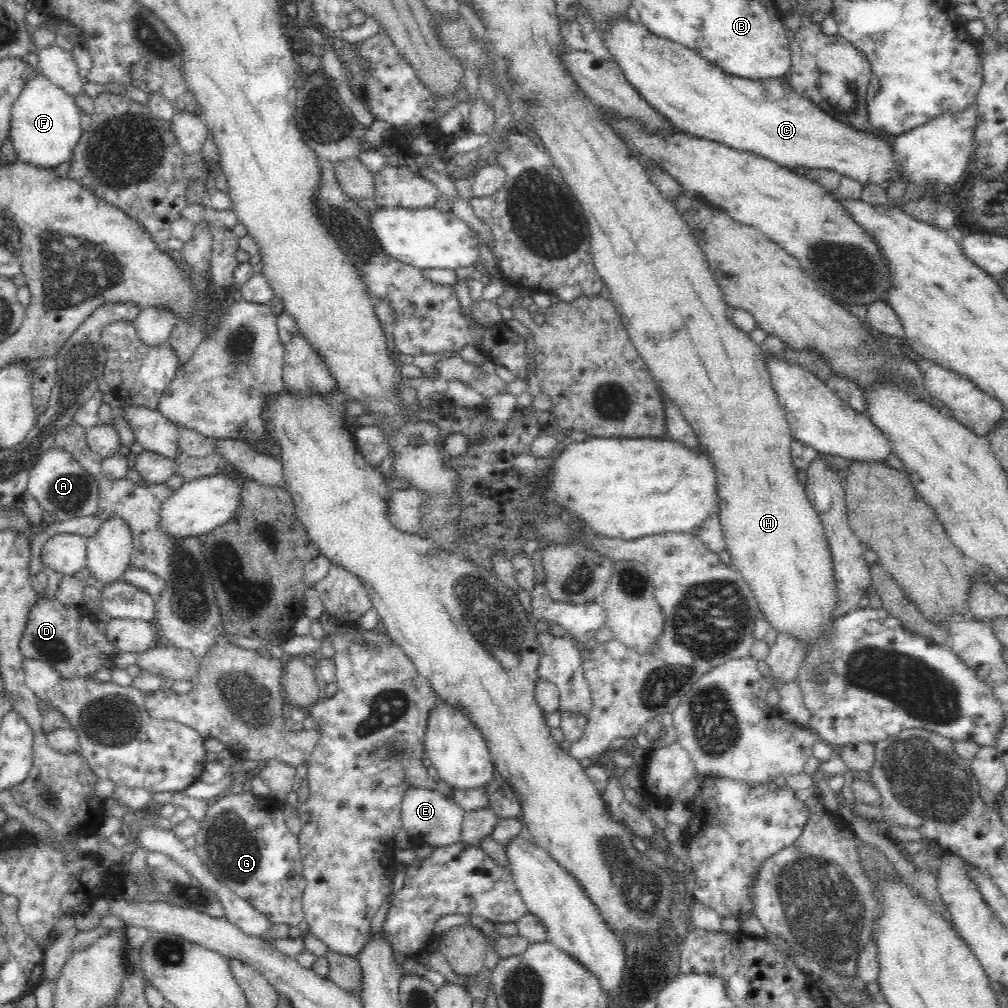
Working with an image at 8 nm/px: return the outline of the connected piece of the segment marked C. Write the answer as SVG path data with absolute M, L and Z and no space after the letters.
M614 14L610 18L610 24L604 28L604 34L599 33L599 37L602 38L603 46L606 47L608 55L612 58L612 61L620 67L620 71L624 72L624 79L638 91L641 99L644 100L649 106L652 106L662 117L668 119L668 122L672 126L682 132L692 134L696 137L702 137L714 142L725 144L730 148L735 148L740 151L748 151L754 154L763 156L768 160L777 162L780 166L787 169L793 169L795 166L804 166L805 168L827 168L828 170L835 170L843 176L851 176L854 180L859 180L864 184L879 184L884 187L886 180L890 178L896 178L896 165L894 165L894 155L892 155L892 145L890 138L886 135L875 133L871 129L866 131L859 131L858 129L850 128L846 126L848 122L838 122L834 120L832 116L828 116L828 113L820 112L820 108L816 108L816 104L810 100L803 98L802 95L794 92L794 89L788 84L787 76L778 79L764 79L764 80L750 80L741 79L738 76L729 75L724 72L720 67L717 67L714 63L702 58L695 50L684 46L683 44L668 40L663 36L654 34L649 28L646 28L639 20L633 17L621 16L621 14Z

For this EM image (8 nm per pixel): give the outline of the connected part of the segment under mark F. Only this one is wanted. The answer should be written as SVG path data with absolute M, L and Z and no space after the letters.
M40 73L28 79L16 99L9 131L16 158L34 166L54 169L71 160L74 147L83 133L80 127L82 113L75 105L75 98Z

